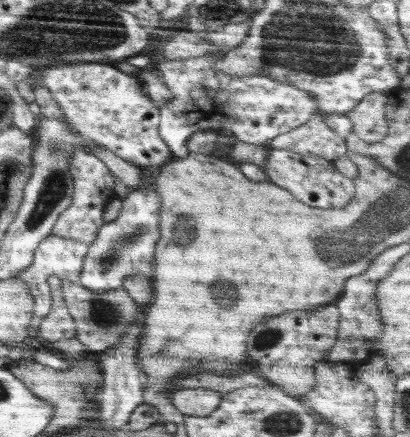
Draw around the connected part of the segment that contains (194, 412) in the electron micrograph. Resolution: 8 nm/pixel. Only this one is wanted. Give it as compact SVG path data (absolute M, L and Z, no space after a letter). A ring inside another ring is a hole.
M192 389L172 392L172 405L186 416L206 418L221 402L214 390Z

